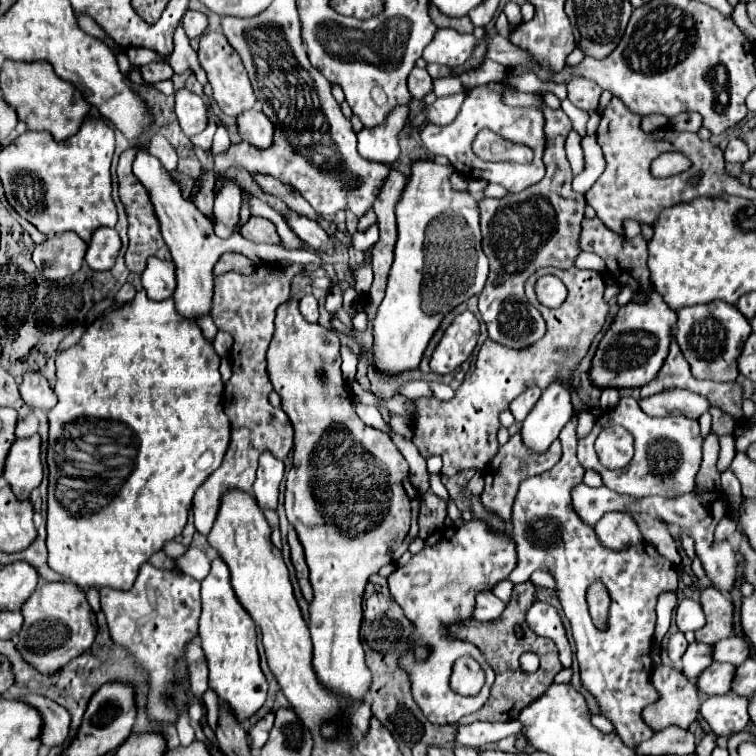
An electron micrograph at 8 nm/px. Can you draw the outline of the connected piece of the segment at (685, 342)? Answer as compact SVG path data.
M709 302L705 306L687 306L677 312L675 340L681 346L685 360L691 366L695 378L715 380L715 382L733 382L737 380L737 354L751 334L749 320L729 302Z

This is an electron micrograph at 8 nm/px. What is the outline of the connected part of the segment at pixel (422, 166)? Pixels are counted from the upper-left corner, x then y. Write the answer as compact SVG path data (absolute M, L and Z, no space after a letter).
M415 160L395 206L399 230L395 260L389 272L387 294L373 320L373 368L379 374L395 376L417 370L443 318L485 288L489 260L481 250L477 202L471 194L453 192L449 178L449 166Z

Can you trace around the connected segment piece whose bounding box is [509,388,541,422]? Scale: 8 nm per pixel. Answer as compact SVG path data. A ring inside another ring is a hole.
M529 388L527 392L523 392L521 396L517 396L517 398L511 402L509 410L511 410L511 414L515 416L517 422L523 422L523 420L525 420L525 416L527 416L527 414L531 412L531 408L537 404L539 396L541 396L541 388Z

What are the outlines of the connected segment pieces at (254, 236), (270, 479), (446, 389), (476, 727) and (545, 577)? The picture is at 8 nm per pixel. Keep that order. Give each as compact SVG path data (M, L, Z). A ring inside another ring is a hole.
M251 216L243 228L241 228L241 234L243 238L255 242L255 244L261 244L261 242L267 242L267 244L279 244L279 234L275 230L275 224L265 220L265 218L257 218L257 216Z
M261 454L257 480L253 484L253 496L261 508L265 510L277 508L281 478L283 478L283 462L277 462L277 458L273 458L271 454Z
M431 382L429 384L431 386L431 390L433 390L433 396L437 398L437 400L451 400L453 396L455 396L455 392L453 392L453 388L451 386L447 386L447 384L441 384L441 382Z
M473 722L469 726L461 726L457 732L457 744L461 746L471 746L471 748L481 748L485 744L497 742L505 736L521 732L521 722Z
M542 570L535 571L531 575L530 581L532 581L532 583L536 586L549 588L551 590L556 589L556 582L555 582L553 576L551 576L551 574L549 574L549 572L545 572Z

